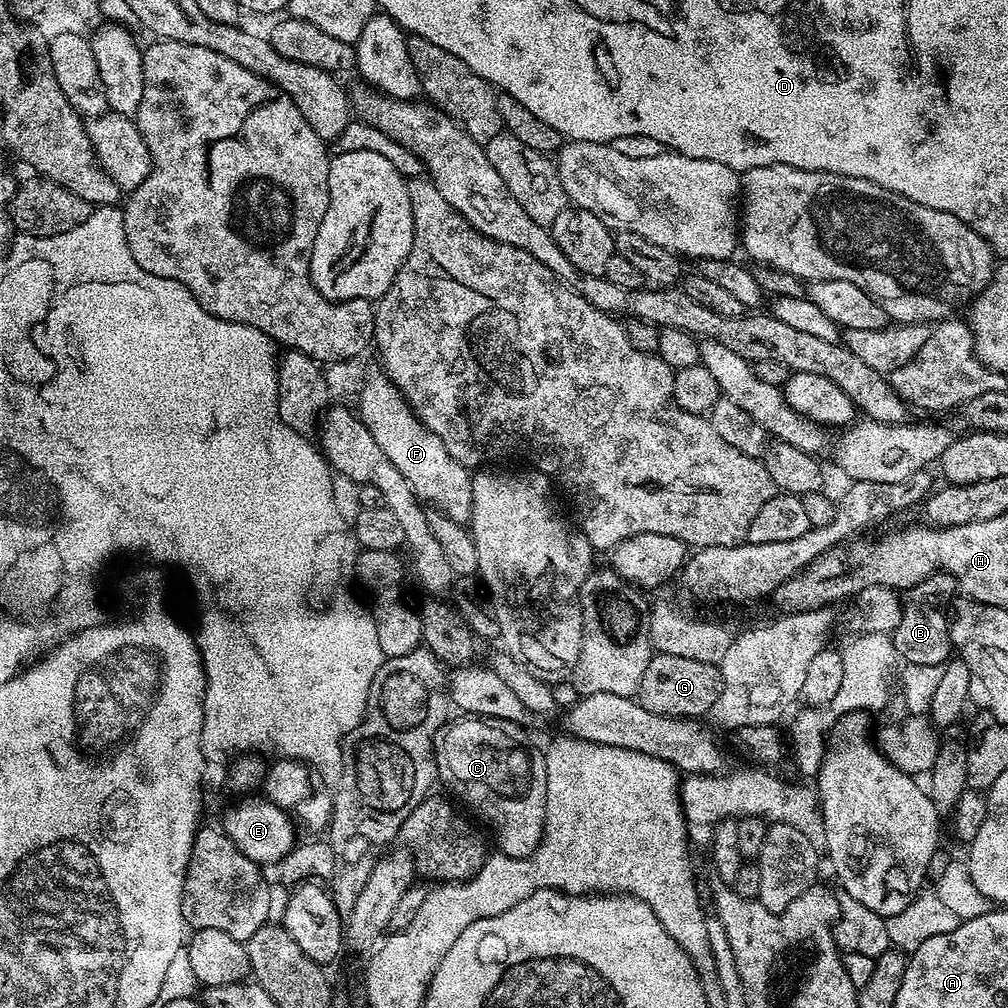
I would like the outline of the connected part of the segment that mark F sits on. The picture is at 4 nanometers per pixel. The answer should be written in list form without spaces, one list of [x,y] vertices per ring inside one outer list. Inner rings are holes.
[[[379,375],[373,380],[372,378],[365,379],[364,387],[360,389],[358,395],[360,419],[369,428],[370,434],[378,442],[379,448],[394,462],[395,469],[406,478],[406,482],[410,484],[420,500],[427,502],[433,509],[444,512],[454,522],[467,525],[472,518],[473,473],[465,465],[459,464],[450,454],[450,450],[446,450],[446,446],[442,446],[440,439],[416,417],[416,413],[408,404],[408,399],[394,387],[387,375]]]

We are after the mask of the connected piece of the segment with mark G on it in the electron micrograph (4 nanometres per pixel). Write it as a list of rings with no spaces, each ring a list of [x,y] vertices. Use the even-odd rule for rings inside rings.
[[[656,654],[646,666],[646,674],[642,674],[642,686],[638,686],[635,699],[640,701],[643,708],[650,710],[650,714],[704,718],[711,713],[714,702],[718,702],[723,685],[722,674],[715,664],[698,662],[694,658],[674,658],[674,654]]]

